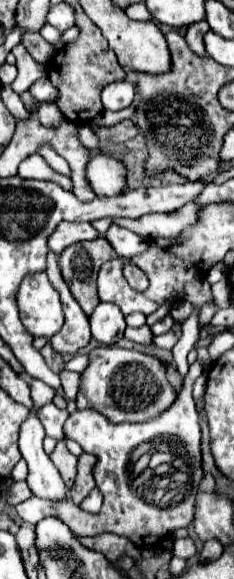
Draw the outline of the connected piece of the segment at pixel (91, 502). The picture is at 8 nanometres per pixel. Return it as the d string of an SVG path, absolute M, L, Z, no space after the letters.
M93 488L93 492L79 504L79 508L85 512L91 512L91 514L97 514L101 510L101 500L103 500L101 492L97 488Z

